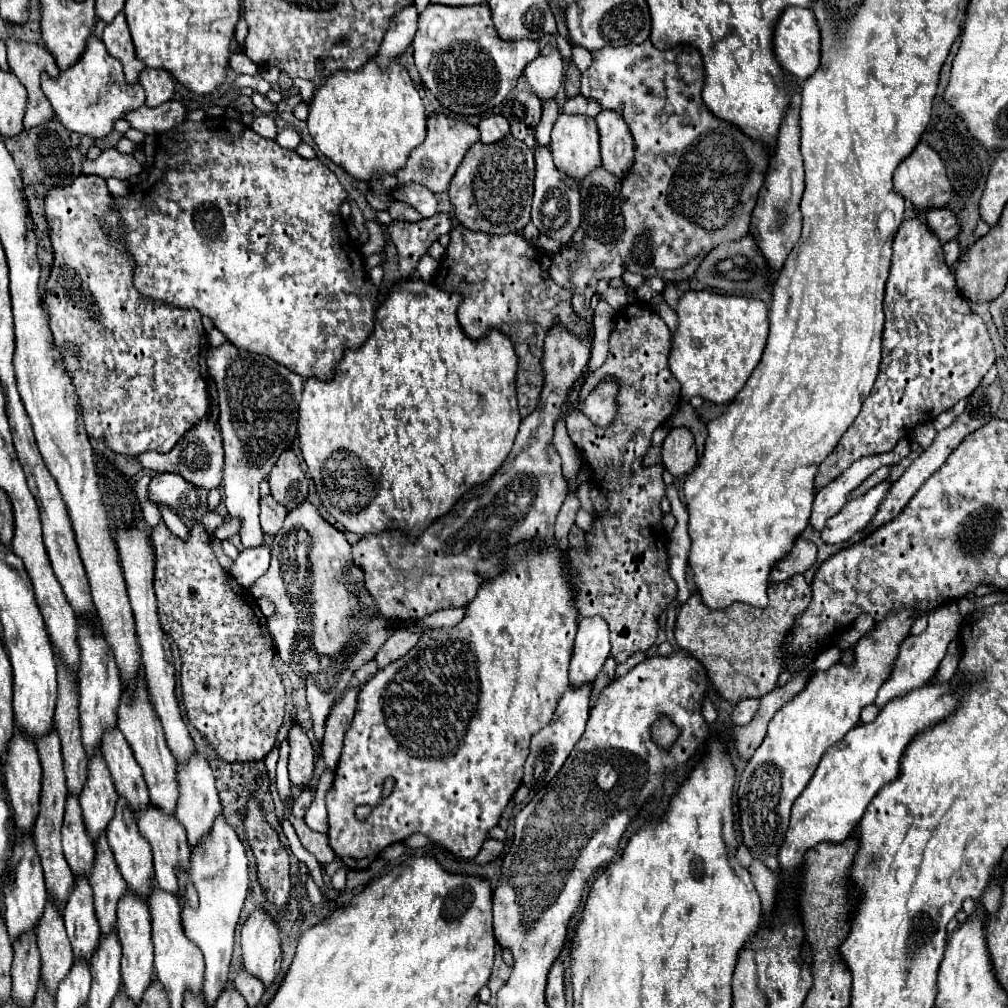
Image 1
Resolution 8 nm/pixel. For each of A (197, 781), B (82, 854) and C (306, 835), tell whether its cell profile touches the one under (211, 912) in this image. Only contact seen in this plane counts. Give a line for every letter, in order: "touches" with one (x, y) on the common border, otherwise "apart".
A: touches (207, 831)
B: apart
C: apart

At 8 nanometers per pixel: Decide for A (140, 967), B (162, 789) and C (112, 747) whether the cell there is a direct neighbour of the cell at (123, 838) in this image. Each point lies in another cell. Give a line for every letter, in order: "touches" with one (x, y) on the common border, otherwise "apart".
A: touches (137, 894)
B: apart
C: touches (129, 805)

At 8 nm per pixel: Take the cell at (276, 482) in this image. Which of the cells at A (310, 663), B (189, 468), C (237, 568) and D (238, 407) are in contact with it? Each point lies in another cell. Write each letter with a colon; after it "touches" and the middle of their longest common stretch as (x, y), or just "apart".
A: touches (297, 505)
B: apart
C: apart
D: touches (277, 460)

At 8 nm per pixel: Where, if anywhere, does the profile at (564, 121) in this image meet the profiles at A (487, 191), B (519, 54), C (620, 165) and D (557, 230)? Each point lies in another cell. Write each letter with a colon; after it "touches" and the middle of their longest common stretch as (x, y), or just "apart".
A: apart
B: apart
C: touches (599, 141)
D: touches (560, 170)

